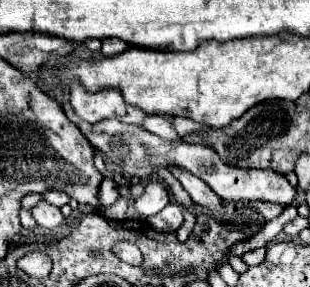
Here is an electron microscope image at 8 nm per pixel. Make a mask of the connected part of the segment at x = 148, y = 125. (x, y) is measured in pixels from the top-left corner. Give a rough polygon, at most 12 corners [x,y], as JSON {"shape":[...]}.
{"shape":[[148,116],[142,128],[168,142],[180,142],[166,118]]}

